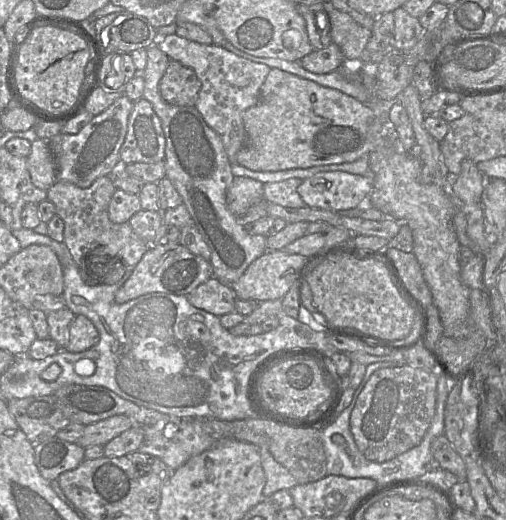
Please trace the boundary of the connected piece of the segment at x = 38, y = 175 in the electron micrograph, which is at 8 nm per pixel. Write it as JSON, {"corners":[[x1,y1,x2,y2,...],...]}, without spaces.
{"corners":[[37,138,31,143,26,164,32,183,41,190,48,190,56,181,57,174,48,140]]}

